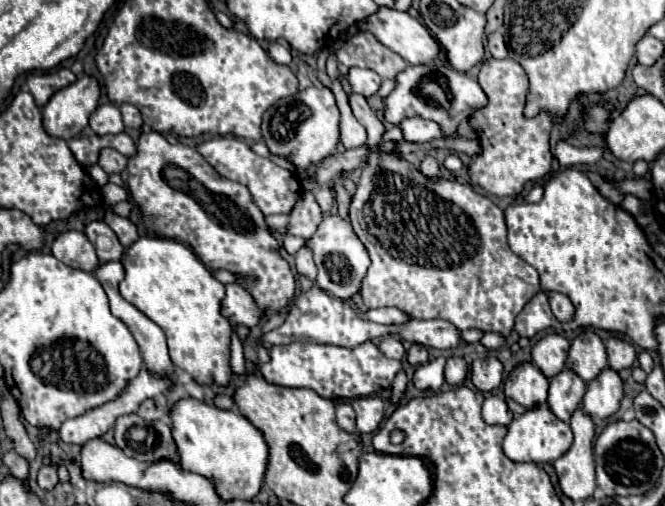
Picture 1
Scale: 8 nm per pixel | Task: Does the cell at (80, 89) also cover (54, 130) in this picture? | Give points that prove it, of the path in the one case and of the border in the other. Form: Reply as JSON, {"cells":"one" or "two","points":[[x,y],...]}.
{"cells":"one","points":[[56,130]]}

